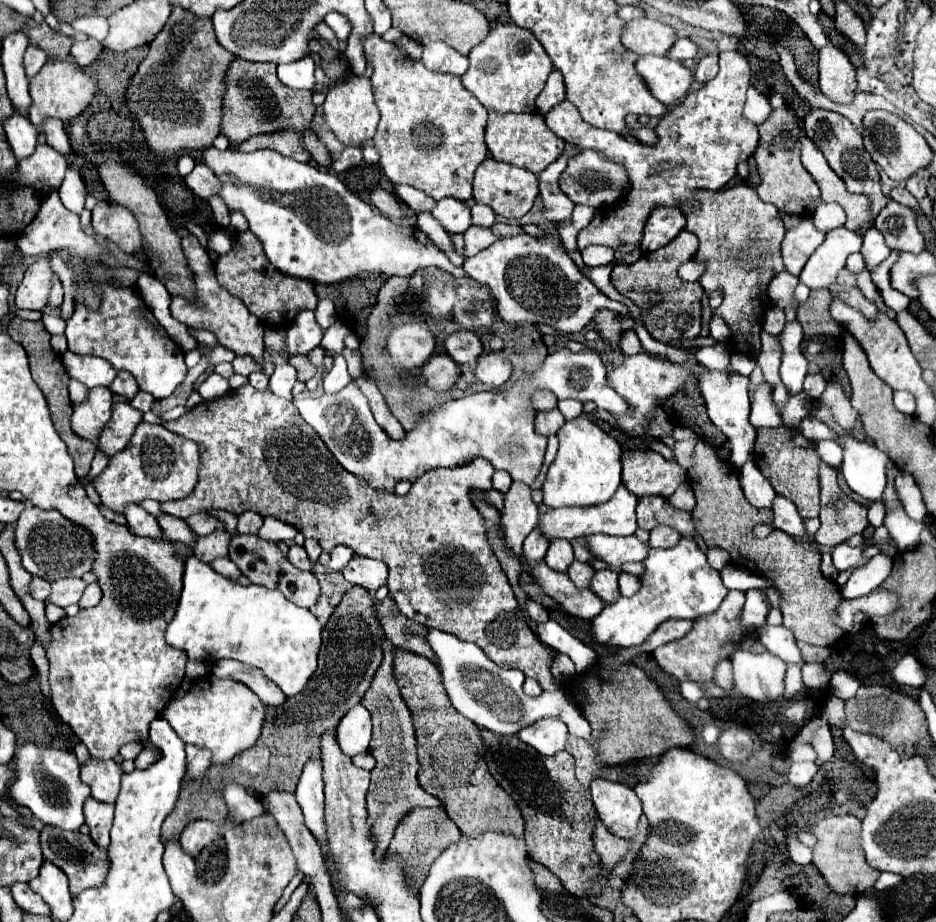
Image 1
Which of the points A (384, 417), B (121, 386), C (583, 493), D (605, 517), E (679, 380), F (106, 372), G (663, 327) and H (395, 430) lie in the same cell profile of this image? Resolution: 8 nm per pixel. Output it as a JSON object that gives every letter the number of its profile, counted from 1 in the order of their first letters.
{"A":1,"B":2,"C":3,"D":4,"E":5,"F":6,"G":7,"H":1}

